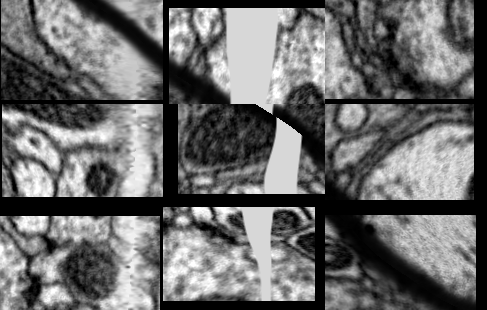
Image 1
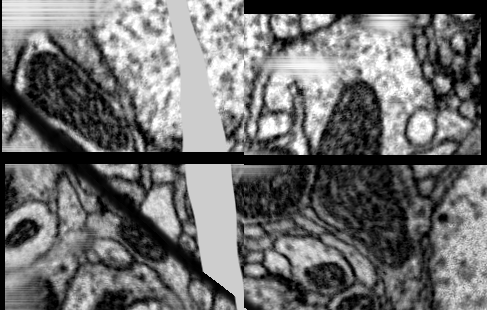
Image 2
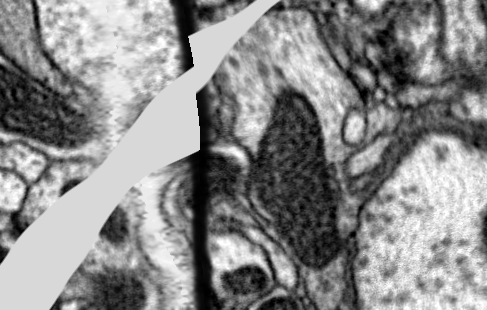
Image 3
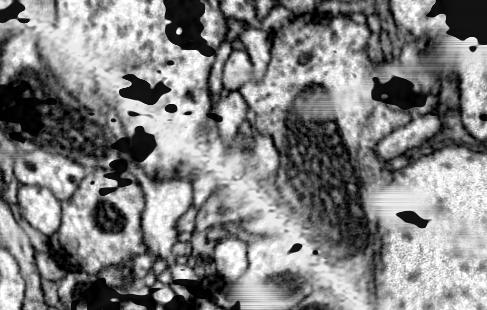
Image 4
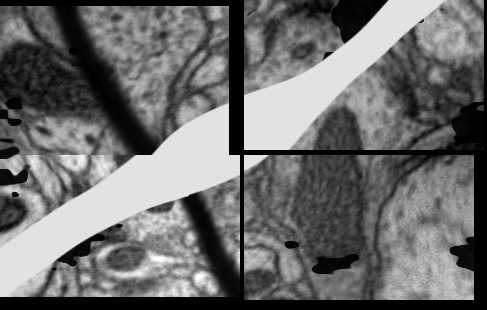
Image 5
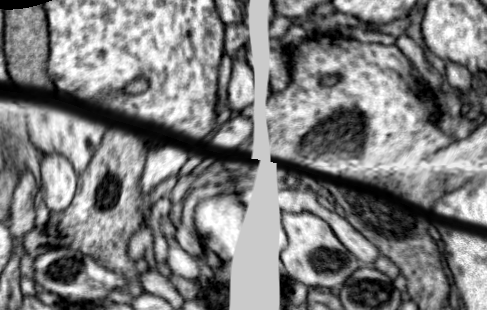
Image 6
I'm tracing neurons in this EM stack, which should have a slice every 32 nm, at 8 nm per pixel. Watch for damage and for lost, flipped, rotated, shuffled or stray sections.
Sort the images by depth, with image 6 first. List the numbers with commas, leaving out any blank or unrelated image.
6, 5, 4, 3, 2, 1

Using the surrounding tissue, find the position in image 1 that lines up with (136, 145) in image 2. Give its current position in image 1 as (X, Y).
(114, 114)

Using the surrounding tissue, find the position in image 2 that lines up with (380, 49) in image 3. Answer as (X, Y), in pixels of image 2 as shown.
(466, 59)

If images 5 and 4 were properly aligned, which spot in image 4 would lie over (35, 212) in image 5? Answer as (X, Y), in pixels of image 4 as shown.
(9, 272)

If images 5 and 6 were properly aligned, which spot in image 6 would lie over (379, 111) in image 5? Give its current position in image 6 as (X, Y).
(398, 114)

